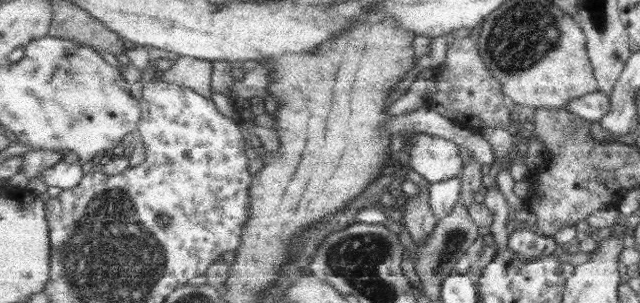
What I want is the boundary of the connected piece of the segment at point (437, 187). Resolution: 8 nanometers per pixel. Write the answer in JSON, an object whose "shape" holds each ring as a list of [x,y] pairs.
{"shape":[[[462,177],[431,184],[430,204],[439,218],[449,216],[461,201],[465,181]]]}

